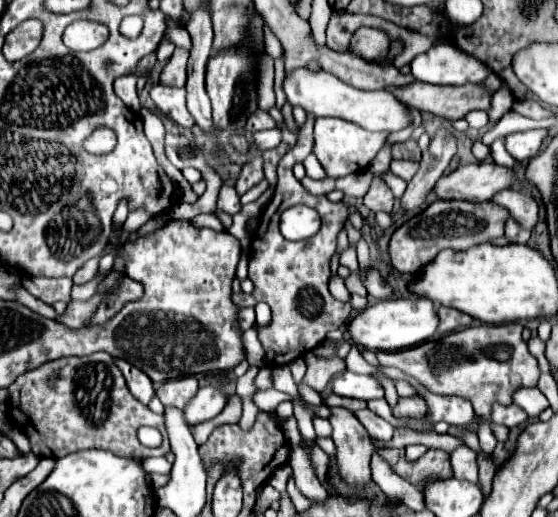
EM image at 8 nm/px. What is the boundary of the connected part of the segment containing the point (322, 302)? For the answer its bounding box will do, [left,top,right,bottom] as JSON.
[231,115,351,367]

